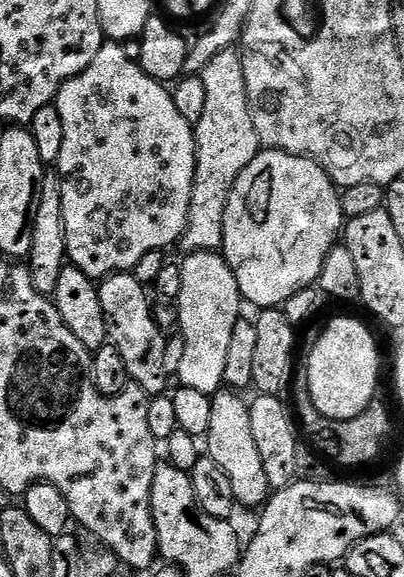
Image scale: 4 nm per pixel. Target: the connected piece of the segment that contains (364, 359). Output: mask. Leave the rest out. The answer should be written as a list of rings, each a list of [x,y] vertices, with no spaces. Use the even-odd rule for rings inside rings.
[[[340,317],[330,322],[308,357],[306,380],[308,394],[323,417],[332,421],[349,421],[365,416],[380,381],[380,353],[371,331],[352,317]]]

